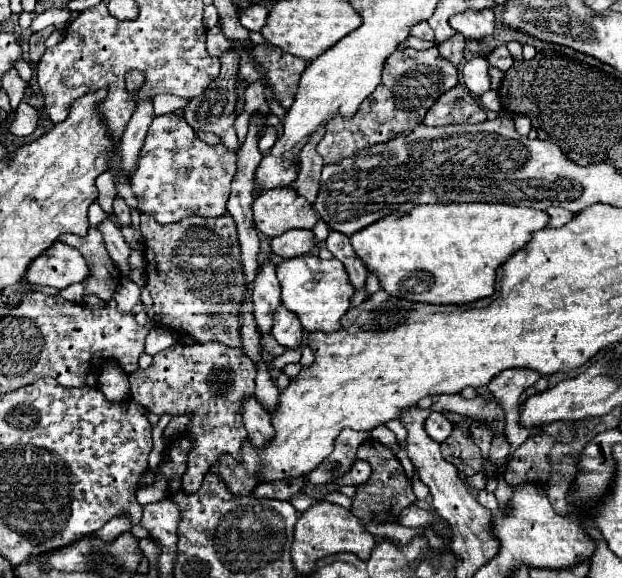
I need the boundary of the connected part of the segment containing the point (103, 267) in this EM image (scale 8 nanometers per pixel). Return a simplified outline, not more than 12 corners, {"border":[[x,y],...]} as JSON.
{"border":[[101,231],[61,235],[89,263],[83,295],[109,301],[121,275],[107,255]]}

